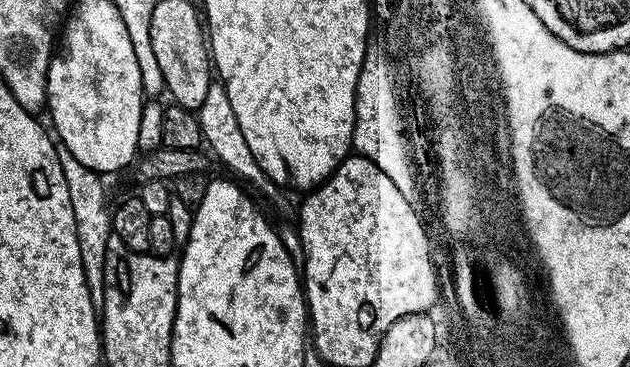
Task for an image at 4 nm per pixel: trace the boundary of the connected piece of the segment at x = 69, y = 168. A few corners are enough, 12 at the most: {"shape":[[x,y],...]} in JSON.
{"shape":[[59,140],[83,276],[103,304],[107,240],[113,237],[106,179]]}

